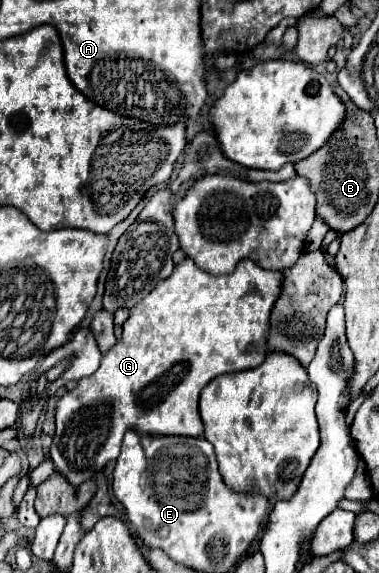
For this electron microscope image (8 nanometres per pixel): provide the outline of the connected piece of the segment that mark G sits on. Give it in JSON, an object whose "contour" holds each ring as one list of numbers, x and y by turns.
{"contour":[[185,257,181,263,175,265,173,273,159,281,153,291,143,297,135,307,131,307,129,311,129,319,123,323,123,337,121,341,101,359,99,369,91,375,91,377,83,377,77,387,73,391,67,391,59,403,57,403,57,413,55,413,55,421,57,421,57,431,51,443,51,459,57,467,59,473,63,473,65,477,69,477,71,485,79,485,87,479,91,479,91,475,99,469,103,469,107,465,107,461,117,459,119,451,121,451,121,443,123,443,123,435,127,429,137,429,141,433,149,433,149,435,187,435,187,437,201,437,203,435,203,423,199,417,199,393,201,389,213,381,219,375,225,373,237,373,237,371,245,371,245,369,253,369,259,367,265,361,267,355,267,333,269,333,269,319,271,319,271,311,279,299,283,291,283,273,281,271,269,271,263,269,259,265,255,265,251,259,243,259,237,263,235,271,229,275,211,275,199,267,195,267,193,259]]}

